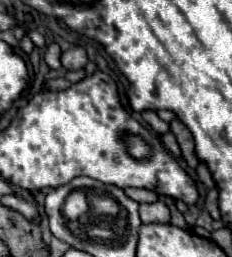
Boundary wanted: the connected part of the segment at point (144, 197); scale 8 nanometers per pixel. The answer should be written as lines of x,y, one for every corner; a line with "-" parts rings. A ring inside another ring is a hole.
125,189
125,193
137,203
155,203
155,201
159,201
159,197
149,189

